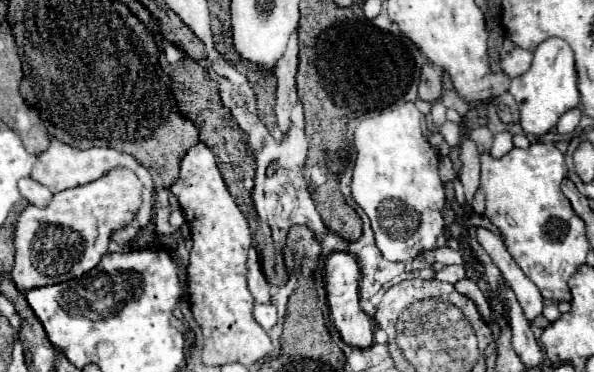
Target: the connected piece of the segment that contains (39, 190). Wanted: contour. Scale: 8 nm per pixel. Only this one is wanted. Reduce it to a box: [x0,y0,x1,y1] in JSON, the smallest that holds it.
[19,177,53,207]

